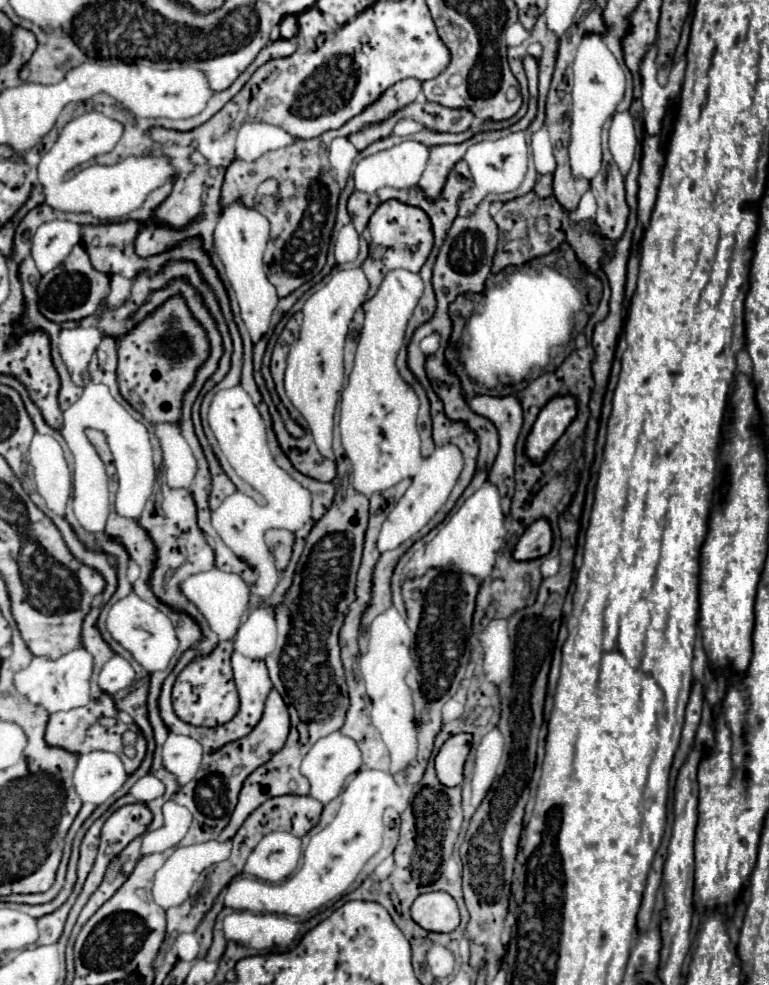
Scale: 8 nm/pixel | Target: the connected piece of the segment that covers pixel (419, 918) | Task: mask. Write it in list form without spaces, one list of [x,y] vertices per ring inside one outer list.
[[[446,892],[422,894],[412,904],[412,920],[428,932],[452,932],[460,924],[456,902]]]

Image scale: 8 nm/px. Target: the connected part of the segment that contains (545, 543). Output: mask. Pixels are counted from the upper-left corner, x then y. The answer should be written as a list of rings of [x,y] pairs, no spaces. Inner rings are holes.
[[[544,518],[536,520],[526,528],[524,536],[518,540],[514,548],[514,560],[528,562],[528,560],[542,558],[550,552],[550,546],[552,546],[552,530],[548,520]]]

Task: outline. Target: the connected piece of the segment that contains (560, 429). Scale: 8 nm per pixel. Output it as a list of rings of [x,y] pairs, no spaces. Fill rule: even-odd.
[[[558,396],[552,398],[540,412],[532,432],[526,440],[524,452],[532,456],[532,460],[546,460],[552,452],[554,444],[566,432],[566,428],[576,418],[576,398],[574,396]]]

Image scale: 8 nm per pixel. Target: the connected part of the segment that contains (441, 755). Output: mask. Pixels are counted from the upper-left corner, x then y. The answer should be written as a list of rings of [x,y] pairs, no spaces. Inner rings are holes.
[[[456,734],[446,740],[436,754],[436,776],[444,786],[460,786],[462,784],[462,768],[470,750],[470,734]]]

